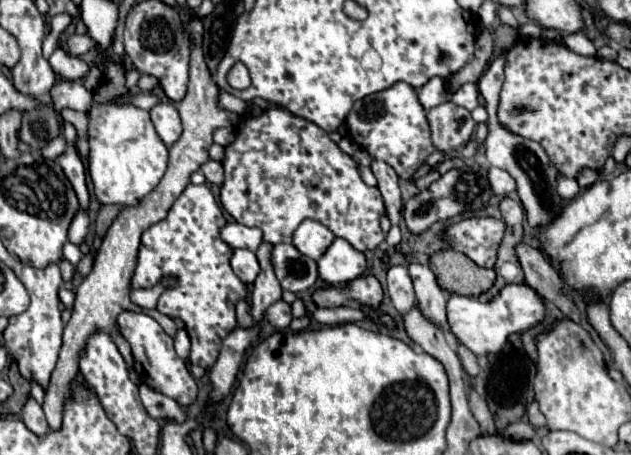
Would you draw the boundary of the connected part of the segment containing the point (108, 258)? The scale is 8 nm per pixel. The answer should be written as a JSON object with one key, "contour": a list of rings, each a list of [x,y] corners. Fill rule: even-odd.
{"contour":[[[191,19],[191,23],[187,25],[191,39],[193,39],[193,51],[191,51],[191,81],[187,87],[187,95],[177,103],[181,121],[183,121],[183,135],[173,143],[173,147],[169,149],[169,169],[163,175],[161,183],[149,193],[145,195],[139,205],[129,205],[123,207],[121,213],[115,217],[113,225],[109,227],[97,255],[93,261],[93,269],[91,273],[83,279],[83,283],[77,287],[77,297],[75,297],[75,307],[73,307],[73,315],[71,321],[65,325],[65,333],[63,333],[63,347],[59,353],[59,361],[57,367],[51,375],[51,383],[45,391],[45,403],[43,403],[43,411],[49,423],[49,429],[61,429],[61,421],[63,421],[63,409],[65,403],[71,401],[73,397],[73,381],[79,375],[79,353],[85,349],[87,339],[95,333],[107,333],[111,335],[111,339],[115,341],[119,353],[123,355],[125,363],[129,368],[133,366],[133,355],[129,351],[127,341],[123,339],[123,335],[117,331],[117,315],[121,311],[142,311],[143,313],[153,317],[168,335],[177,333],[177,325],[173,323],[173,319],[159,313],[157,309],[141,309],[137,305],[131,303],[129,293],[131,293],[131,275],[133,269],[137,265],[137,249],[141,243],[141,233],[145,229],[149,229],[151,225],[155,225],[157,221],[161,221],[167,211],[171,209],[173,201],[181,195],[181,191],[187,187],[189,177],[193,171],[197,171],[205,161],[207,161],[207,151],[213,143],[211,133],[215,129],[221,127],[237,126],[239,124],[239,115],[237,113],[229,113],[229,111],[221,111],[217,107],[217,93],[219,87],[213,83],[211,73],[203,61],[203,51],[201,51],[201,37],[203,37],[203,25],[199,19]]]}

